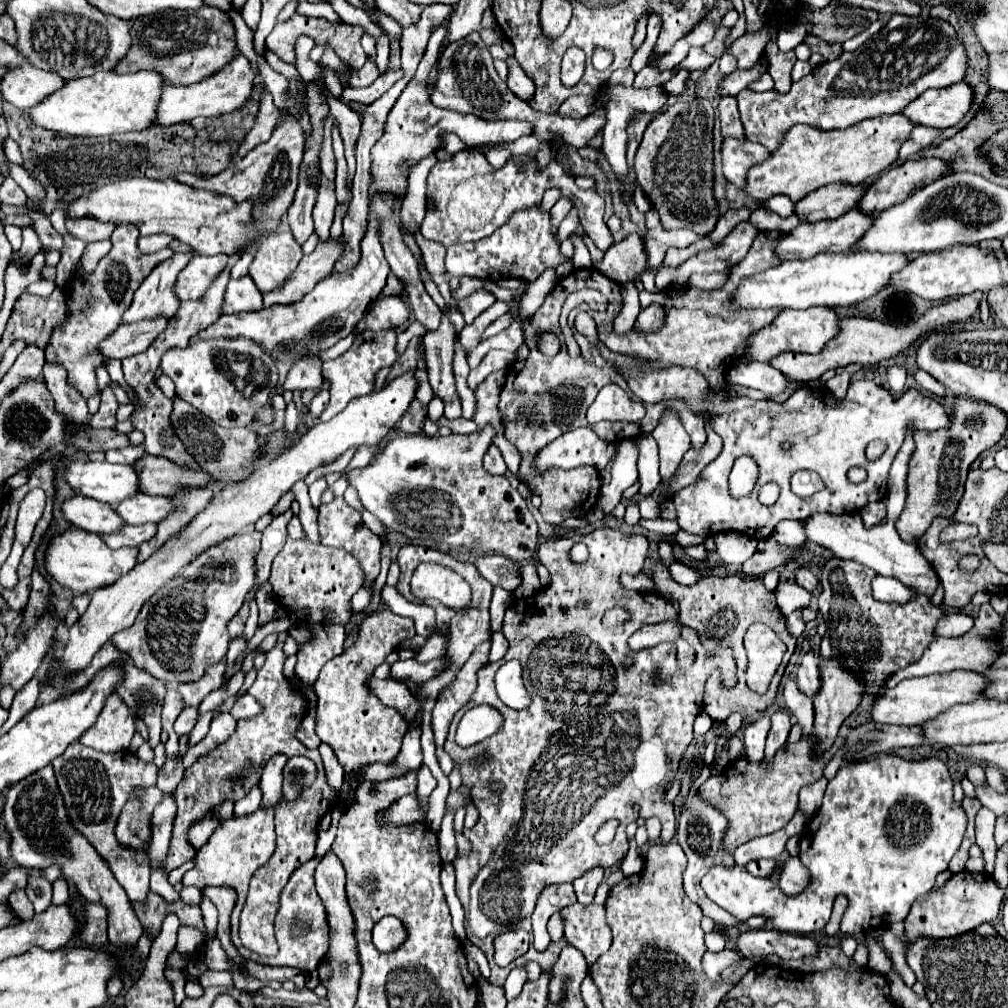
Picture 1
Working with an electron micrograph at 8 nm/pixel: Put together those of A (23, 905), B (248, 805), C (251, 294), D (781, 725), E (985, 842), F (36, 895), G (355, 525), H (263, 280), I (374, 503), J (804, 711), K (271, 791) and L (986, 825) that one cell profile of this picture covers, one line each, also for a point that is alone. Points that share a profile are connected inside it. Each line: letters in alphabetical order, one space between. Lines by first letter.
A
B
C
D
E L
F
G
H
I
J
K

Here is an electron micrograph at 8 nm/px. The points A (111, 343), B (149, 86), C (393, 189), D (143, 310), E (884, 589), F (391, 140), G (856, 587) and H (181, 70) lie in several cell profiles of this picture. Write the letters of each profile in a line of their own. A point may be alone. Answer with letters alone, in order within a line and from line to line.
A
B
C F
D
E
G
H

